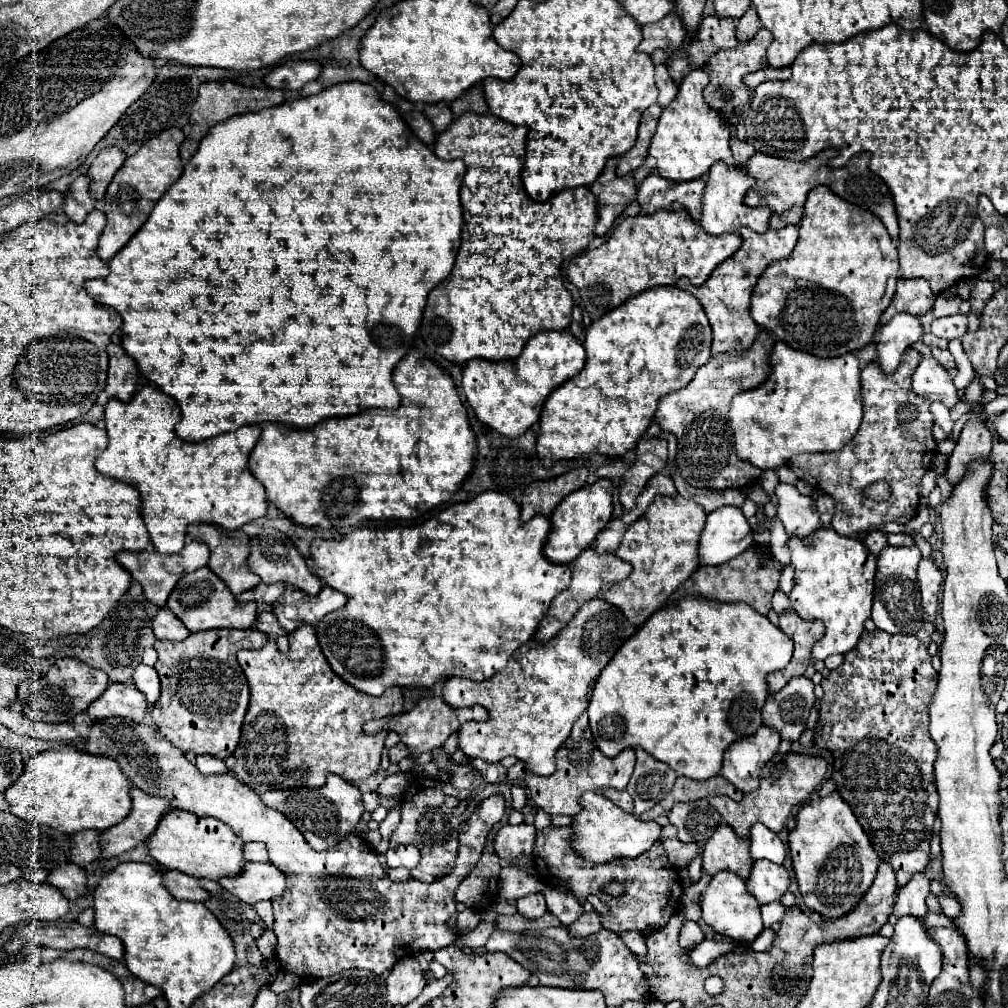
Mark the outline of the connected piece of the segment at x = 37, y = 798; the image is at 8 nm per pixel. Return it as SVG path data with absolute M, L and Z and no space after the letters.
M74 745L34 755L22 771L22 777L6 789L4 799L8 803L8 811L18 819L32 825L48 825L66 835L84 829L106 831L120 823L132 805L130 781L122 777L118 763L110 761L110 757L88 755Z

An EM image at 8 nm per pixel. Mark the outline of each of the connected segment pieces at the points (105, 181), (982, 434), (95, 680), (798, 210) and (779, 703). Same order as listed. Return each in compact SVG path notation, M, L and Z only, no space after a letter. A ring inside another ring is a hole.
M118 147L102 149L98 153L98 157L94 159L94 163L88 169L88 175L92 179L92 183L90 183L90 195L96 201L104 199L104 193L106 193L106 189L108 189L114 173L122 167L124 161L126 161L126 155Z
M982 405L974 407L974 417L964 425L960 439L948 459L948 483L954 487L968 473L972 461L984 461L992 449L992 433L986 429L986 423L980 421Z
M60 659L56 661L50 671L32 681L24 681L18 687L18 701L22 705L22 713L30 719L30 711L36 713L36 717L44 717L50 723L66 723L74 715L82 713L88 709L96 697L100 697L108 687L108 675L100 669L94 669L78 659Z
M794 207L790 211L786 211L784 215L780 215L780 227L786 227L786 225L798 225L802 219L802 207Z
M796 677L782 691L766 699L762 707L762 723L778 731L782 741L798 741L812 705L814 683L806 677Z

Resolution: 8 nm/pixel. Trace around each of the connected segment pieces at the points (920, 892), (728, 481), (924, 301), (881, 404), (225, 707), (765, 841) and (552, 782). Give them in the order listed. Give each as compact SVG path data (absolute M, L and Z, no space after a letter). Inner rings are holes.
M918 873L918 877L912 877L906 887L900 887L898 901L894 905L894 915L898 919L904 915L924 919L928 915L926 907L928 893L930 893L930 877L926 873Z
M764 329L758 335L758 341L740 355L722 353L712 357L702 369L698 369L696 377L686 385L686 389L674 391L662 401L658 401L658 409L654 421L662 431L670 431L678 439L676 451L676 471L686 479L688 485L698 489L742 489L746 483L754 483L760 479L762 471L746 461L740 461L734 453L734 437L728 425L728 409L730 401L736 393L756 389L762 385L770 373L768 355L772 351L772 337Z
M900 279L896 295L890 307L884 311L880 325L886 325L896 313L910 313L914 317L926 315L934 305L936 295L932 293L930 285L922 279Z
M908 349L892 375L884 375L876 363L864 367L860 379L864 417L854 439L840 451L804 453L792 457L788 463L798 479L822 489L834 499L836 513L832 529L844 537L856 537L860 531L874 529L888 521L904 525L918 511L920 483L936 455L936 441L932 437L934 419L928 409L930 401L912 391L912 373L918 367L918 361L920 353ZM880 479L890 483L892 495L888 501L874 503L866 499L862 489Z
M212 629L212 631L200 631L192 633L184 641L156 641L154 649L158 651L158 661L154 669L158 671L160 677L160 697L152 705L150 715L158 727L158 731L178 749L188 751L192 749L194 753L202 755L214 755L218 759L226 759L234 753L240 737L240 727L242 727L242 717L246 713L246 705L250 699L248 693L248 681L236 661L236 653L240 649L260 649L266 643L266 635L256 631L256 629Z
M756 823L750 829L750 855L754 861L768 859L772 863L782 863L786 849L774 831L766 829L762 823Z
M582 713L578 721L574 723L574 729L564 743L564 747L556 755L556 773L550 777L536 777L526 771L526 765L518 761L514 767L508 769L508 781L526 781L528 793L536 807L544 809L548 815L574 815L578 813L578 797L586 791L606 791L608 787L614 787L618 791L626 789L630 775L634 769L634 751L624 749L614 759L604 757L598 747L594 745L590 727L588 727L588 715Z

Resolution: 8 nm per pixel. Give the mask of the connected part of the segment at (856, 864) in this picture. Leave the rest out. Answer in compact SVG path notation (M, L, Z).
M838 791L828 797L814 797L802 805L796 815L796 827L788 833L788 845L796 883L806 907L828 919L844 917L860 903L880 863L868 835Z

